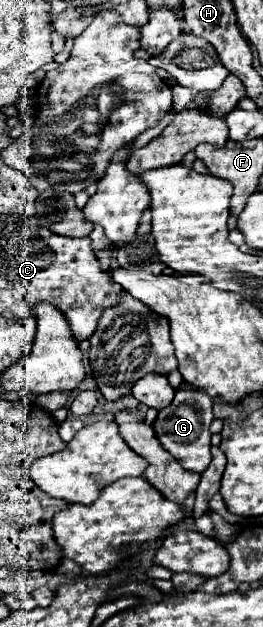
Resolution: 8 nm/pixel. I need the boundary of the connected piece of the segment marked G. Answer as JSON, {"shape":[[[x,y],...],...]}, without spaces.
{"shape":[[[177,390],[173,402],[159,410],[157,420],[153,422],[153,430],[157,434],[157,440],[161,440],[161,446],[177,458],[177,462],[191,472],[201,474],[209,462],[211,462],[211,432],[209,424],[213,420],[213,398],[207,392],[201,390]]]}

